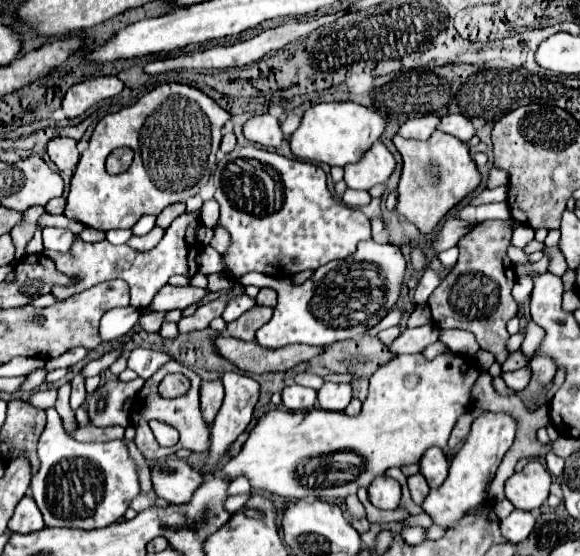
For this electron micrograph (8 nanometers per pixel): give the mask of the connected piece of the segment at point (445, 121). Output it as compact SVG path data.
M450 114L450 116L440 118L438 130L456 136L456 138L462 140L462 142L468 142L468 140L476 134L472 122L470 122L468 118L464 118L464 116L460 116L460 114Z

